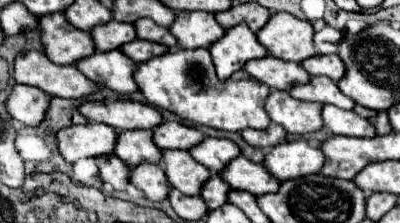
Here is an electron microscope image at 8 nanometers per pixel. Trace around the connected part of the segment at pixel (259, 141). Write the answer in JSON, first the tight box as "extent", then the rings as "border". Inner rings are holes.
{"extent":[240,122,286,148],"border":[[[272,122],[266,130],[250,130],[250,128],[246,128],[246,130],[242,130],[240,134],[242,134],[242,138],[244,138],[250,146],[270,148],[270,146],[274,146],[274,144],[278,144],[278,142],[284,140],[286,130],[284,130],[282,126],[278,126],[278,124]]]}

